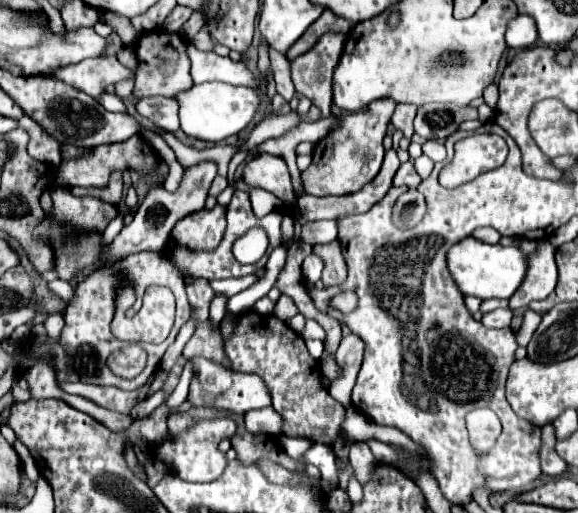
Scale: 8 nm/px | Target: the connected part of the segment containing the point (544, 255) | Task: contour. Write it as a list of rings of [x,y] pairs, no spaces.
[[[541,244],[537,254],[529,256],[529,270],[515,292],[509,300],[511,310],[521,310],[527,308],[529,302],[533,300],[543,300],[547,298],[555,286],[557,286],[557,264],[555,264],[555,248],[551,244]]]

